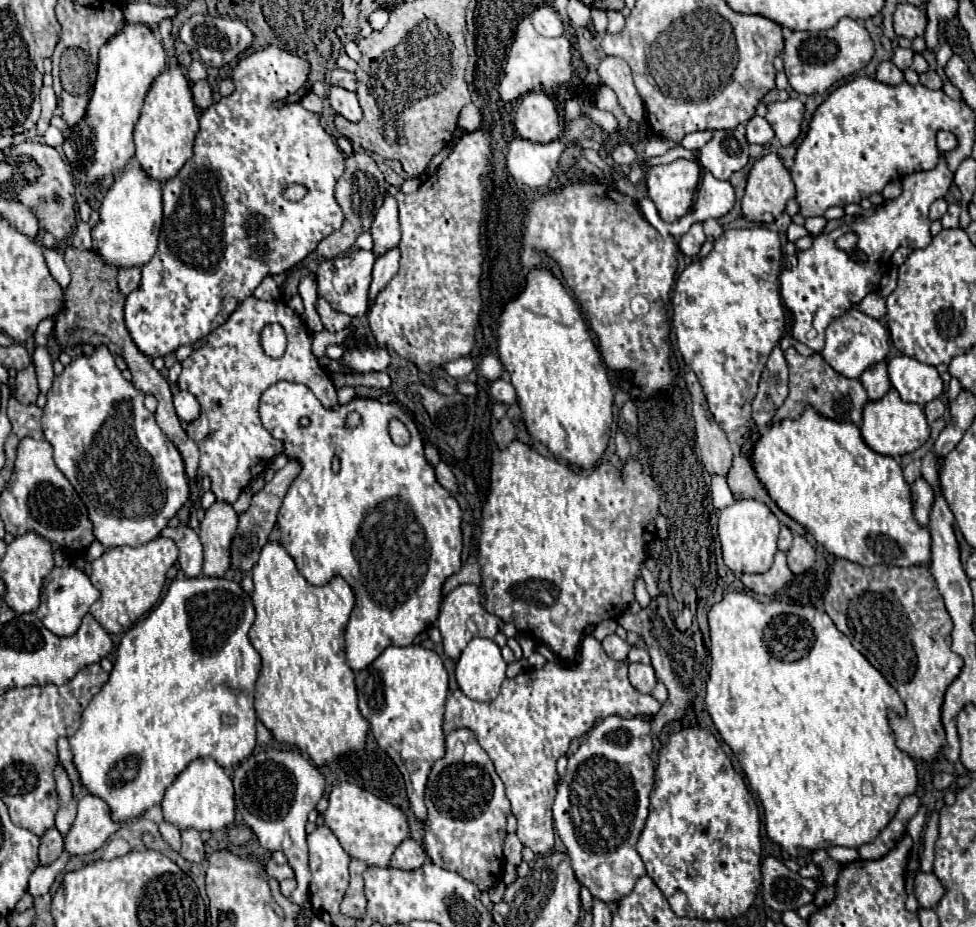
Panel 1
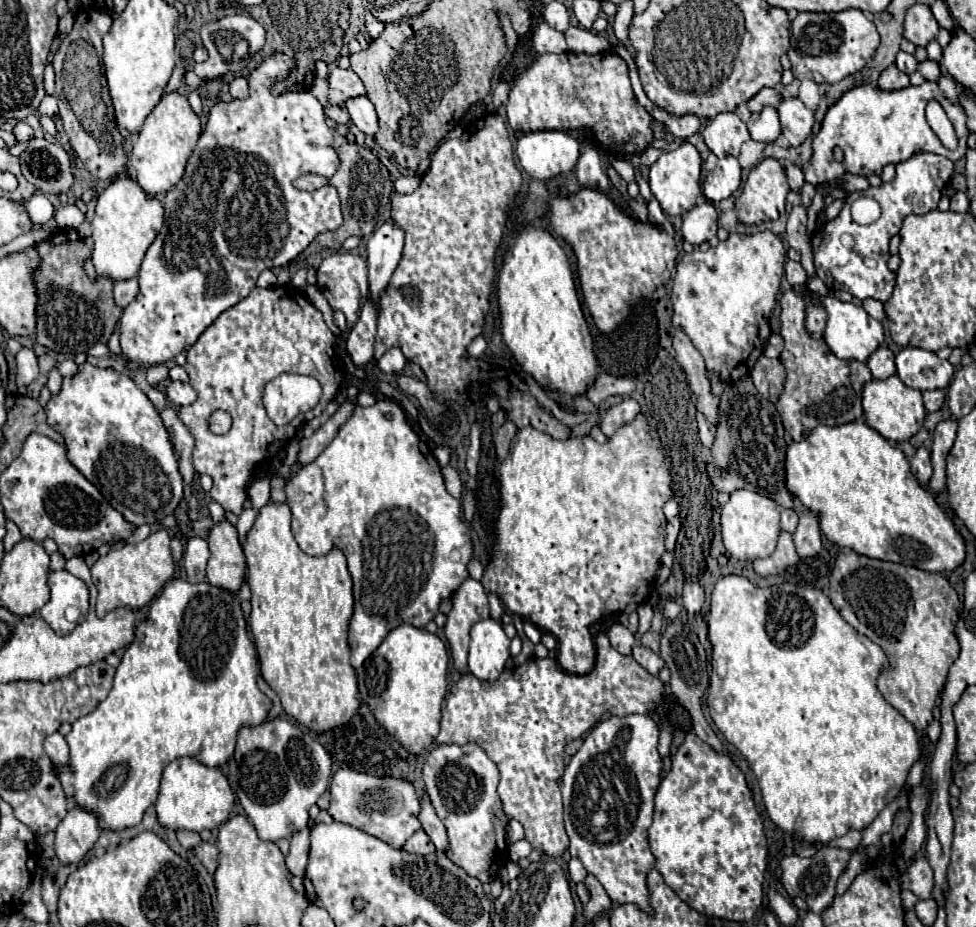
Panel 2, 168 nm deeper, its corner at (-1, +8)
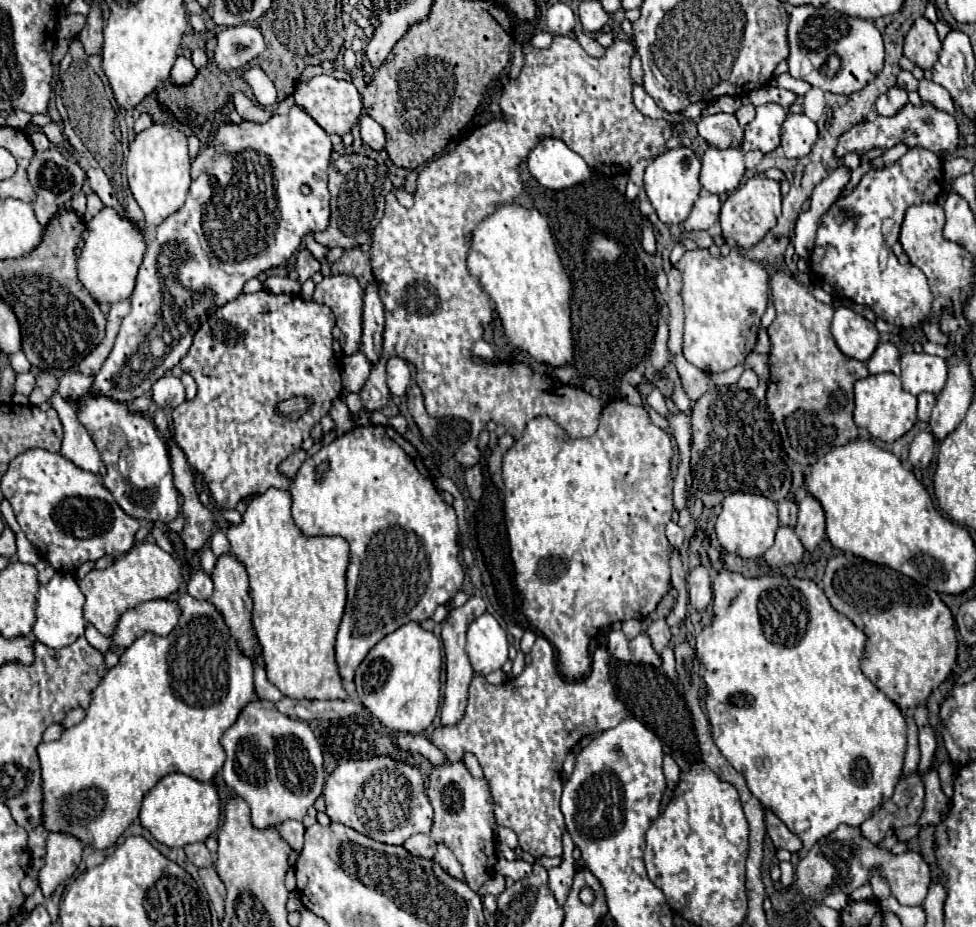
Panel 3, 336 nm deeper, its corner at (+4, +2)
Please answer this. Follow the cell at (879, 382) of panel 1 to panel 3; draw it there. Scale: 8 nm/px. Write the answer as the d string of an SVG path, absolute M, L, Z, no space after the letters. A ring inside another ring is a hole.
M880 343L874 351L874 355L870 357L870 361L866 363L870 375L878 375L878 373L894 373L900 375L900 353L896 349L896 345L892 343Z

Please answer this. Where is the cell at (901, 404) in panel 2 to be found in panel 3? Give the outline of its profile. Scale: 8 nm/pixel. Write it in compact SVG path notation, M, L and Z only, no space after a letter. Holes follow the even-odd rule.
M880 373L870 375L866 379L856 381L854 385L854 423L858 427L864 427L870 431L874 439L880 439L884 443L894 443L904 433L912 429L916 419L916 397L902 389L900 379L894 373Z

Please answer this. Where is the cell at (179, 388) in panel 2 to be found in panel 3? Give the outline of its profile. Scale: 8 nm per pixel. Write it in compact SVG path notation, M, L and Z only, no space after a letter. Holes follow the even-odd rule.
M162 377L152 387L152 401L162 409L176 409L186 401L184 385L178 377Z

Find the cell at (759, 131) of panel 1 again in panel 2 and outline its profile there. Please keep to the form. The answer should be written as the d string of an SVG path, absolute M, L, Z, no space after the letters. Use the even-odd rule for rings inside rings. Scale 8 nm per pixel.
M765 107L759 113L751 113L751 119L747 121L751 139L771 143L781 135L781 125L779 125L779 115L775 107Z

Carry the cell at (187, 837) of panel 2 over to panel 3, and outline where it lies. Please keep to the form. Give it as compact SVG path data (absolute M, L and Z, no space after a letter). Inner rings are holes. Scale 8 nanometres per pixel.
M204 843L186 845L186 847L184 847L184 853L186 853L186 857L188 857L196 867L206 867L206 865L212 865L212 863L214 863L214 857L212 857L212 853L206 849Z

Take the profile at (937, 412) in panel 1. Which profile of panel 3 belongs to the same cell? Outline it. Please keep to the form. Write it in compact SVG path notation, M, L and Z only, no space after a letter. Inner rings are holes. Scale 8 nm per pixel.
M920 393L918 395L918 419L928 421L934 405L936 405L936 395L934 393Z

